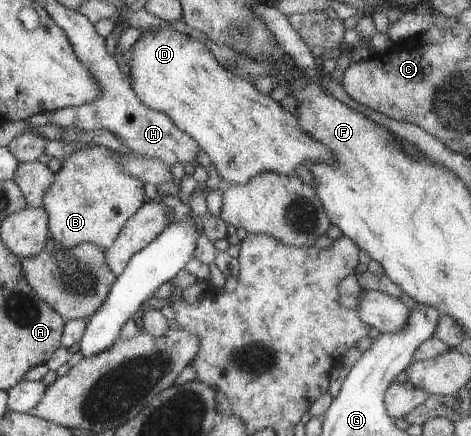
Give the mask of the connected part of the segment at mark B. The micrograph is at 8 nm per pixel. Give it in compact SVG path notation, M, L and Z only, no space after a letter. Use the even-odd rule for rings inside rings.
M83 144L62 161L62 167L43 196L42 207L49 216L49 234L66 249L80 243L92 243L104 250L116 240L125 222L146 202L144 183L124 172L119 156L104 145Z

